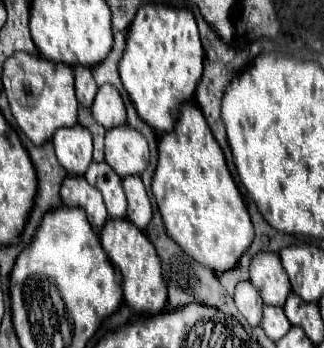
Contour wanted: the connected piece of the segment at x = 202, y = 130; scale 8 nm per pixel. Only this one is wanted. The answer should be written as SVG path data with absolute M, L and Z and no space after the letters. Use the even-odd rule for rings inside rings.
M183 104L173 132L159 140L159 162L151 186L167 234L187 250L191 258L215 274L231 270L253 242L253 224L235 186L225 156L211 134L203 112L195 104Z

